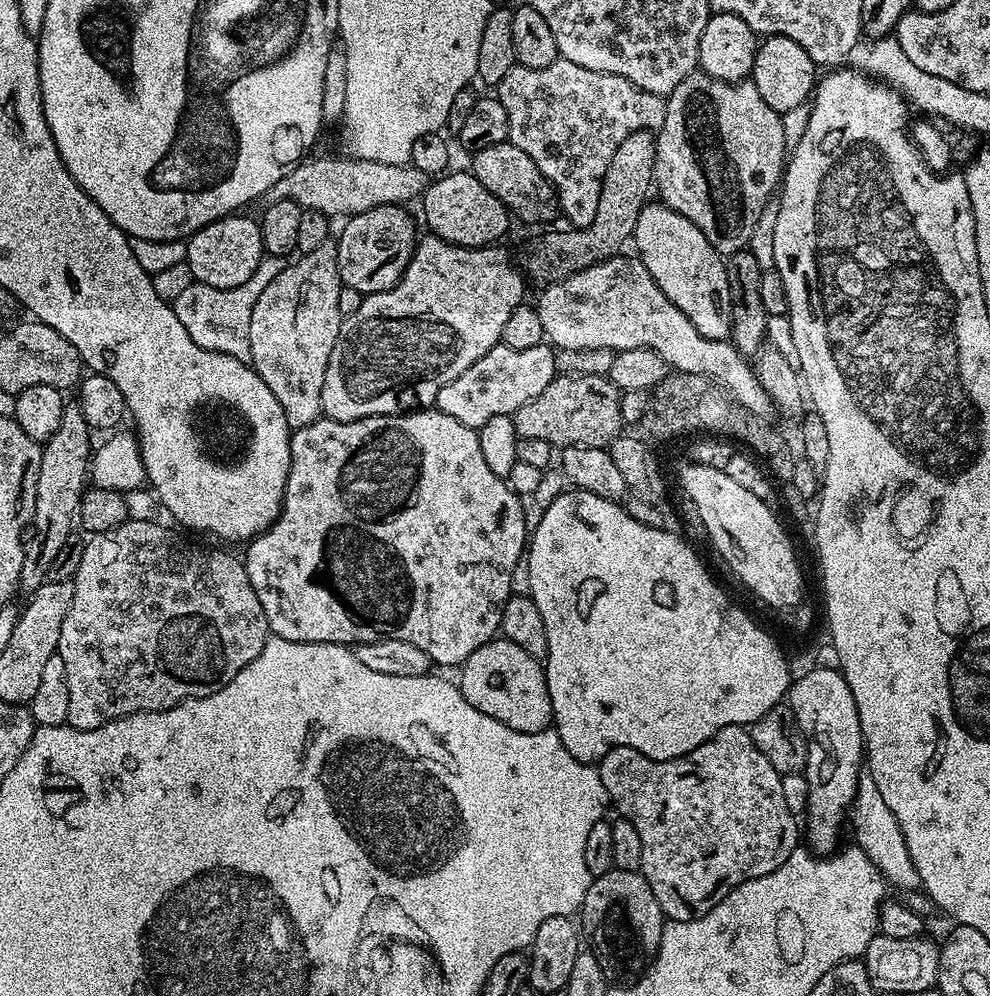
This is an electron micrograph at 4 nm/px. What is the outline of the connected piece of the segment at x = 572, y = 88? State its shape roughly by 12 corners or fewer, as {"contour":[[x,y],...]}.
{"contour":[[563,58],[495,85],[508,140],[588,228],[665,97]]}

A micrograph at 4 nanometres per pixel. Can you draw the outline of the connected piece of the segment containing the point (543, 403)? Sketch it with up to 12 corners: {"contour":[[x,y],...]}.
{"contour":[[560,374],[512,413],[519,438],[607,448],[622,432],[607,376]]}

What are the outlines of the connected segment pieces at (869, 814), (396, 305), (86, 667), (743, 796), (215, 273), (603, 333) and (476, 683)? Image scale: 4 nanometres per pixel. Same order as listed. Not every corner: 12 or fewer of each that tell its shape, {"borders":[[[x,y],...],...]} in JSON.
{"borders":[[[874,778],[850,809],[855,847],[891,887],[920,888],[906,838]],[[421,235],[341,319],[329,420],[431,409],[500,343],[525,277]],[[87,537],[68,727],[209,696],[269,638],[239,555]],[[739,724],[669,760],[598,761],[669,921],[798,846]],[[223,216],[187,237],[195,283],[242,286],[266,255],[255,219]],[[619,254],[543,289],[559,350],[649,348],[773,415],[756,369]],[[503,638],[459,669],[460,692],[519,732],[552,724],[544,666]]]}

